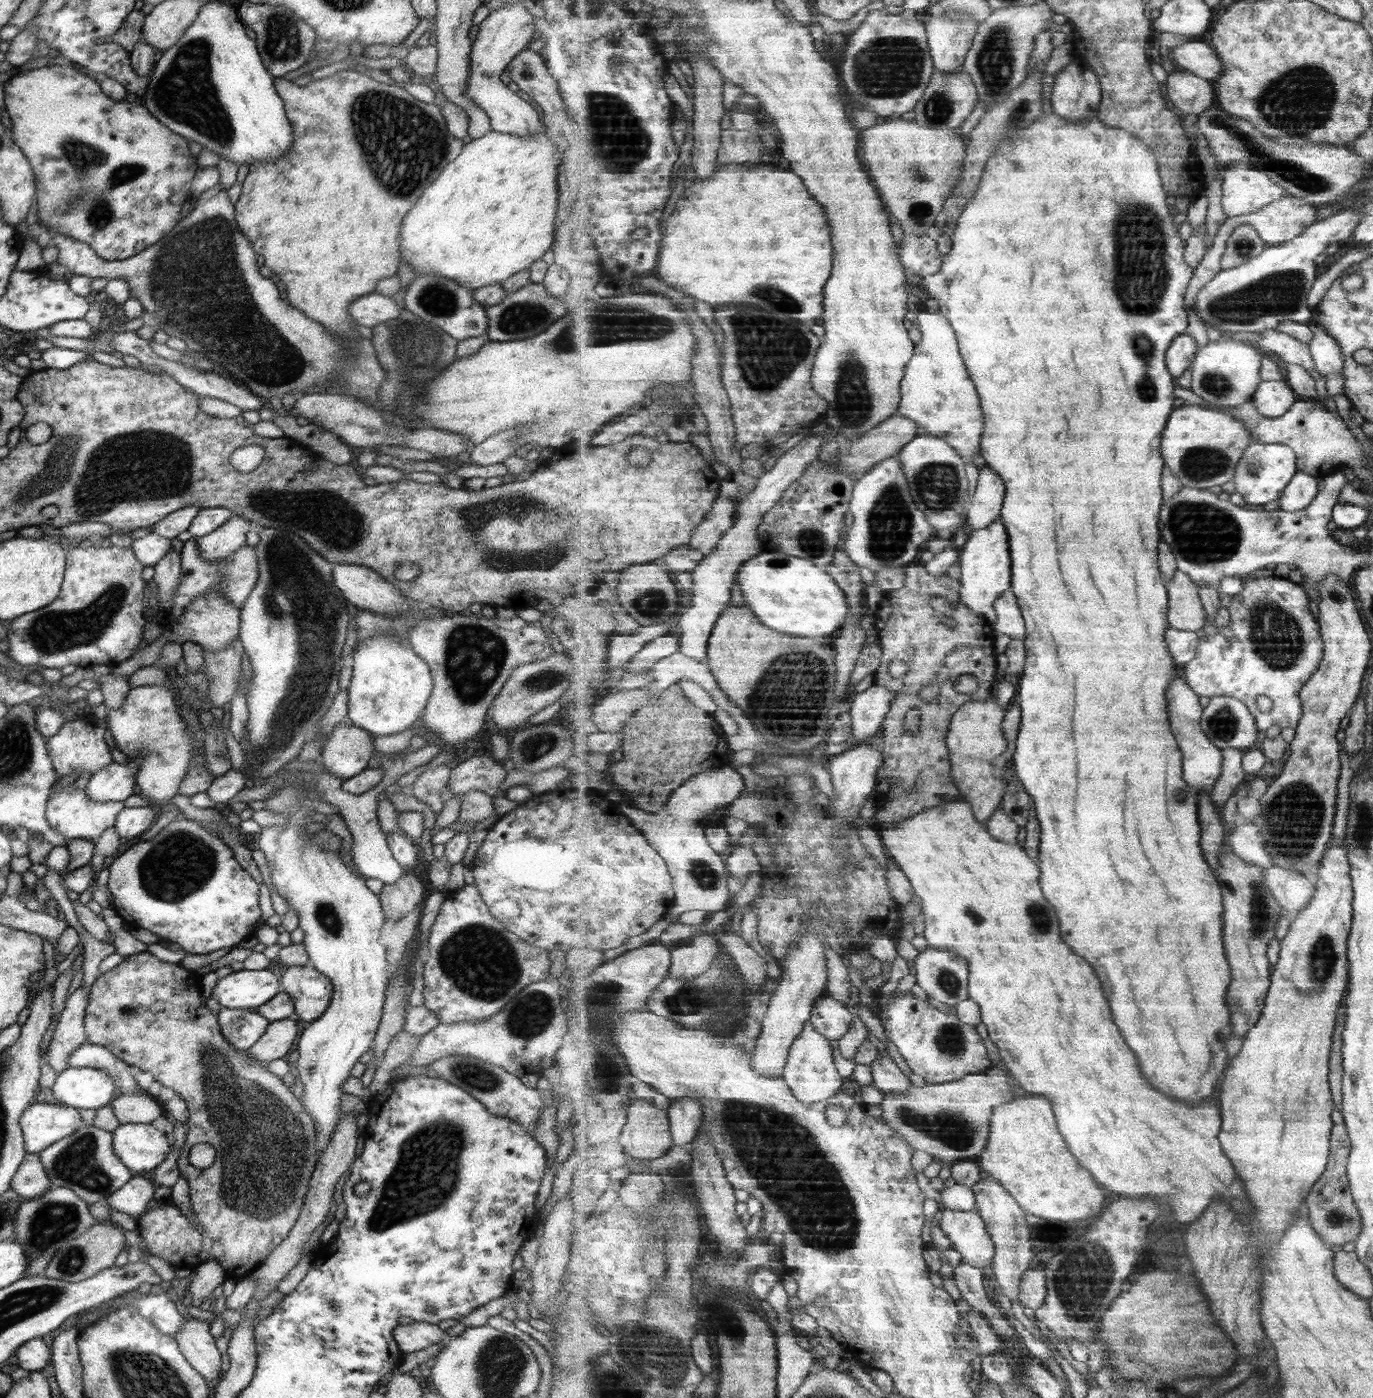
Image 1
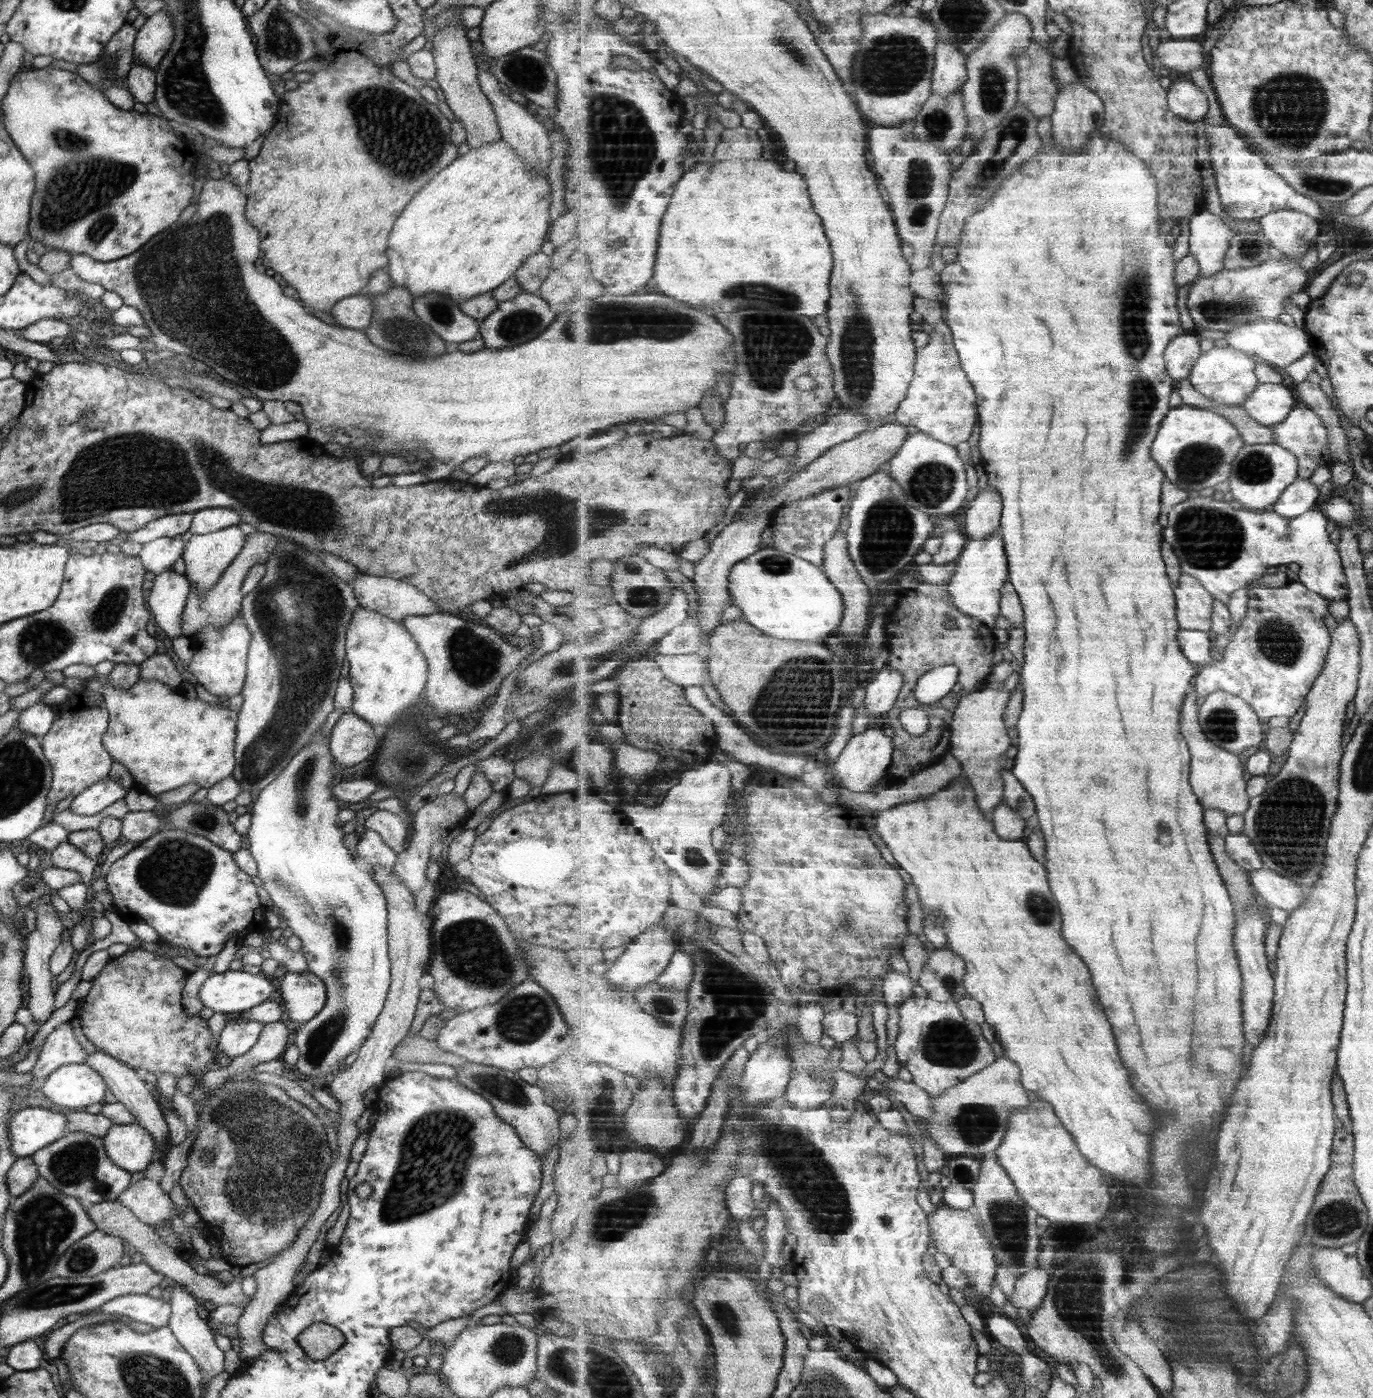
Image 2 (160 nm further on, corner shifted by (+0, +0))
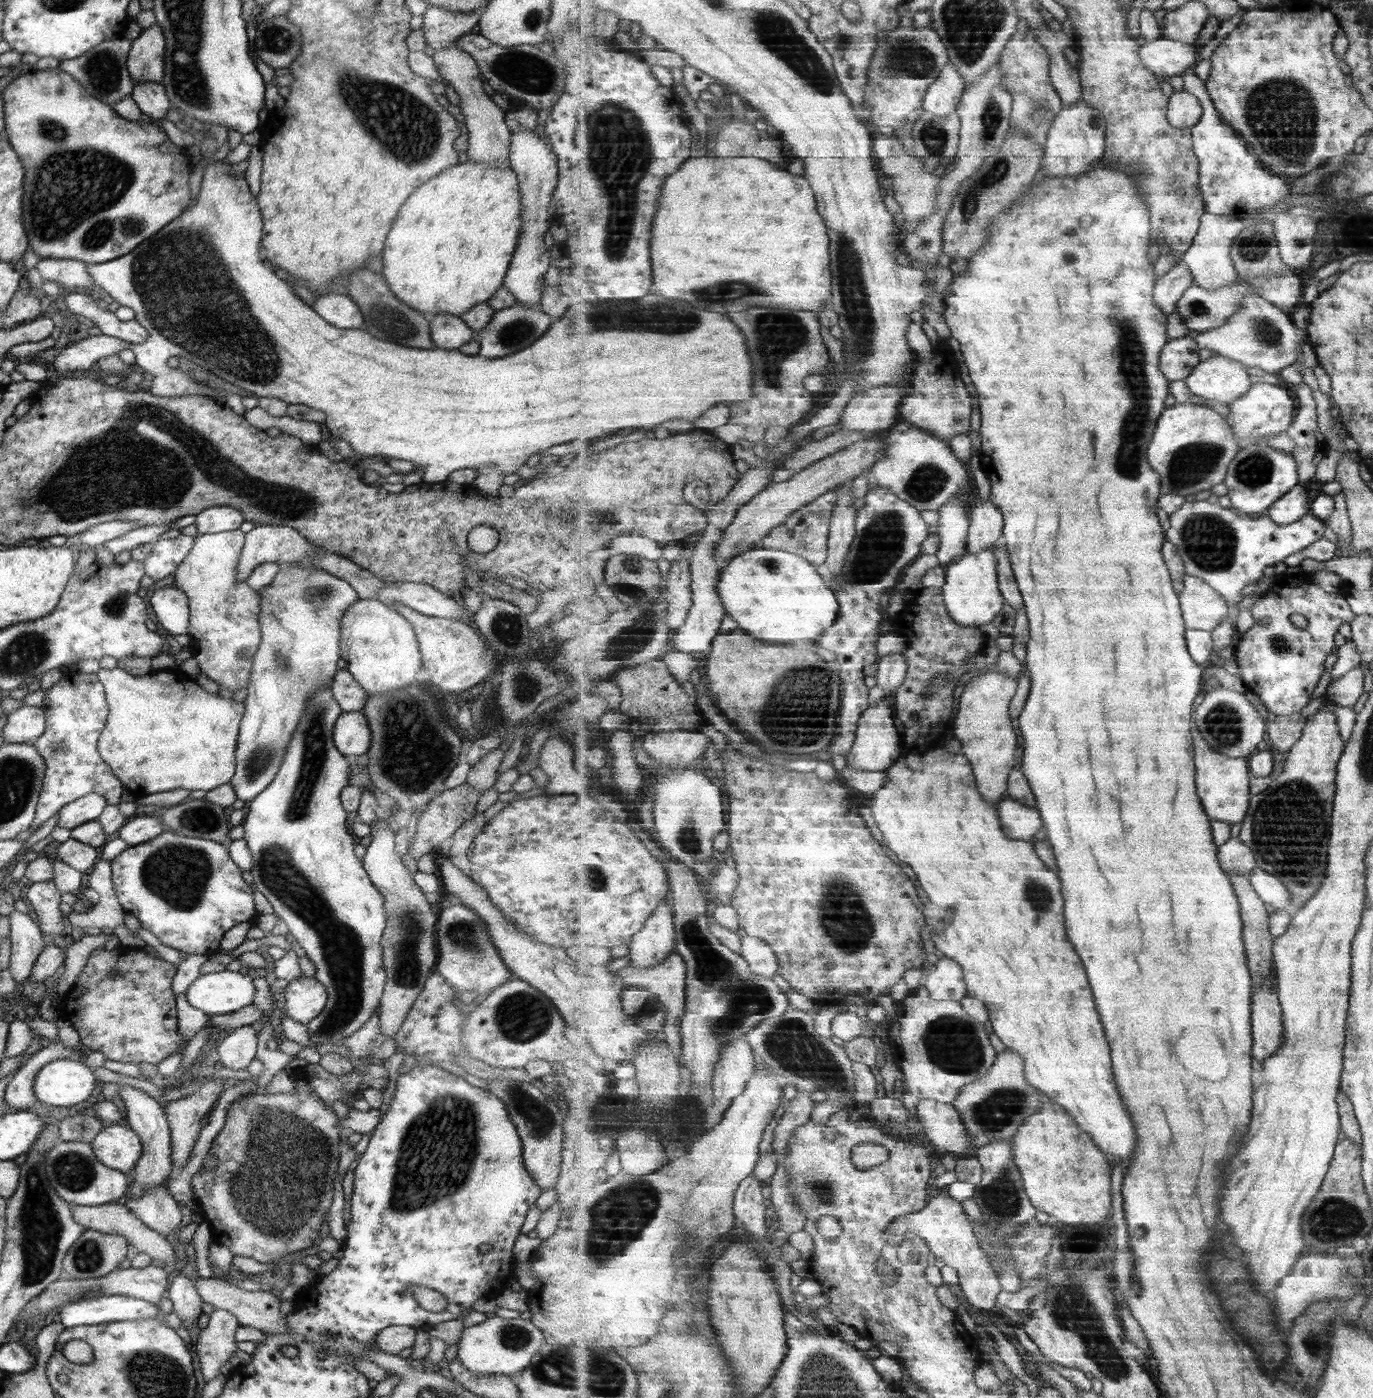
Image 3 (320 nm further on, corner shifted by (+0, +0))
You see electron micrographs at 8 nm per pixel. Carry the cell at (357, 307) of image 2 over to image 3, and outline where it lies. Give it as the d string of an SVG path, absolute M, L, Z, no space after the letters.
M324 294L317 297L311 308L327 324L340 329L361 329L363 317L355 303L345 294Z

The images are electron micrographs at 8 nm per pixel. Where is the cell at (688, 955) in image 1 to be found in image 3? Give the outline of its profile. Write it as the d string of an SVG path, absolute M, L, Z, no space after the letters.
M673 953L663 964L657 964L655 968L645 968L645 970L635 970L635 968L625 967L615 973L624 980L627 987L635 986L647 989L658 996L658 999L667 1007L667 1018L665 1023L666 1044L670 1046L671 1052L681 1063L683 1062L683 1038L681 1034L682 1016L685 1012L685 974L687 974L687 964L683 956Z

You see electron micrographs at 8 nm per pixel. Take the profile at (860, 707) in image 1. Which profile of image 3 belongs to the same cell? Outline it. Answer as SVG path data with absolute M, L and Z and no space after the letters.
M893 653L880 657L876 674L877 687L892 698L901 688L908 675L908 661L903 653Z

